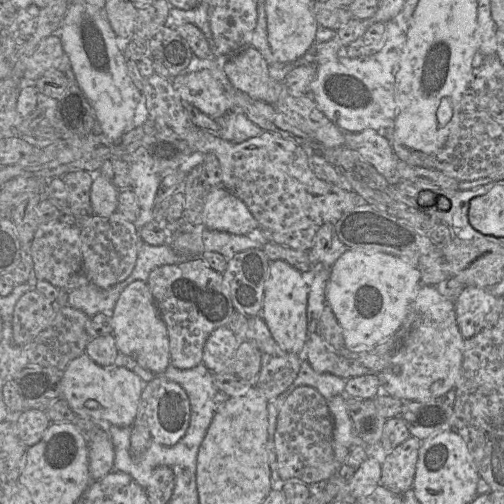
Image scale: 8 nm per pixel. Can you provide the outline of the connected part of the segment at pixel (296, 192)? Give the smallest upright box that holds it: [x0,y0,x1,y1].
[142,73,364,232]

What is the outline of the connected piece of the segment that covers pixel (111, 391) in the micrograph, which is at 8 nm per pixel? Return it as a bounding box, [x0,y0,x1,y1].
[61,352,145,427]

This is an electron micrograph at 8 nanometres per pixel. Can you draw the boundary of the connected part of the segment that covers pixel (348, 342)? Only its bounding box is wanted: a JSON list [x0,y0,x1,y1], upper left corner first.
[326,251,421,350]

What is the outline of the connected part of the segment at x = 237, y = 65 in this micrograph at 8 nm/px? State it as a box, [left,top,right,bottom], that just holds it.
[222,46,283,104]

